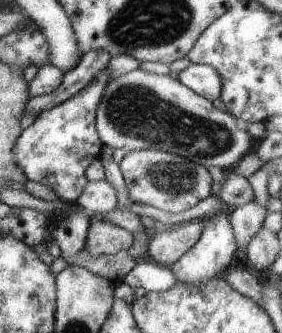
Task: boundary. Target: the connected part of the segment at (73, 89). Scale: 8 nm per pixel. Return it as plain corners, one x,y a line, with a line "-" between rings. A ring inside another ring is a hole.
92,50
85,53
75,68
63,74
61,84
55,90
46,95
29,97
22,114
31,112
37,116
40,112
45,112
78,93
96,77
98,72
107,67
109,58
110,54
107,51

